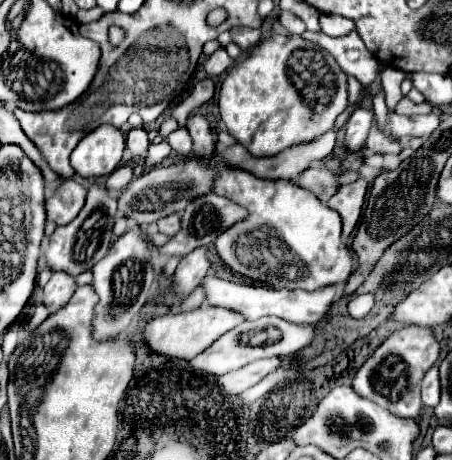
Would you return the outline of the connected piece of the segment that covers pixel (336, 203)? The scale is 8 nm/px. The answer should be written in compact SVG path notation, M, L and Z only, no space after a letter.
M357 179L349 185L341 185L339 191L327 201L327 205L331 209L335 209L343 219L343 237L345 239L351 235L351 231L357 225L357 219L361 215L361 207L365 201L365 193L367 193L367 181Z

